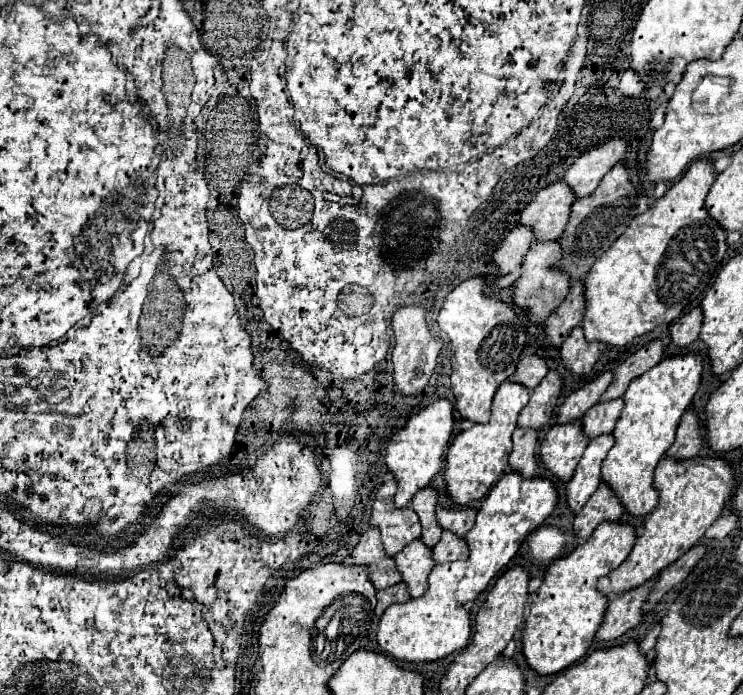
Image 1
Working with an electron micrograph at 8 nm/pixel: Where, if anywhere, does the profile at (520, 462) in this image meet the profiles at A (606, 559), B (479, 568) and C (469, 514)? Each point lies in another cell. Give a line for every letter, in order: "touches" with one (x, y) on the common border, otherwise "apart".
A: apart
B: touches (523, 475)
C: apart

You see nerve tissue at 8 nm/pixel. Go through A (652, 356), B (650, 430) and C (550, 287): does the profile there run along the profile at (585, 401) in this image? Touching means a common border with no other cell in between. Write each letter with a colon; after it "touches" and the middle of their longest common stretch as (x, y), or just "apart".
A: touches (608, 386)
B: apart
C: apart

